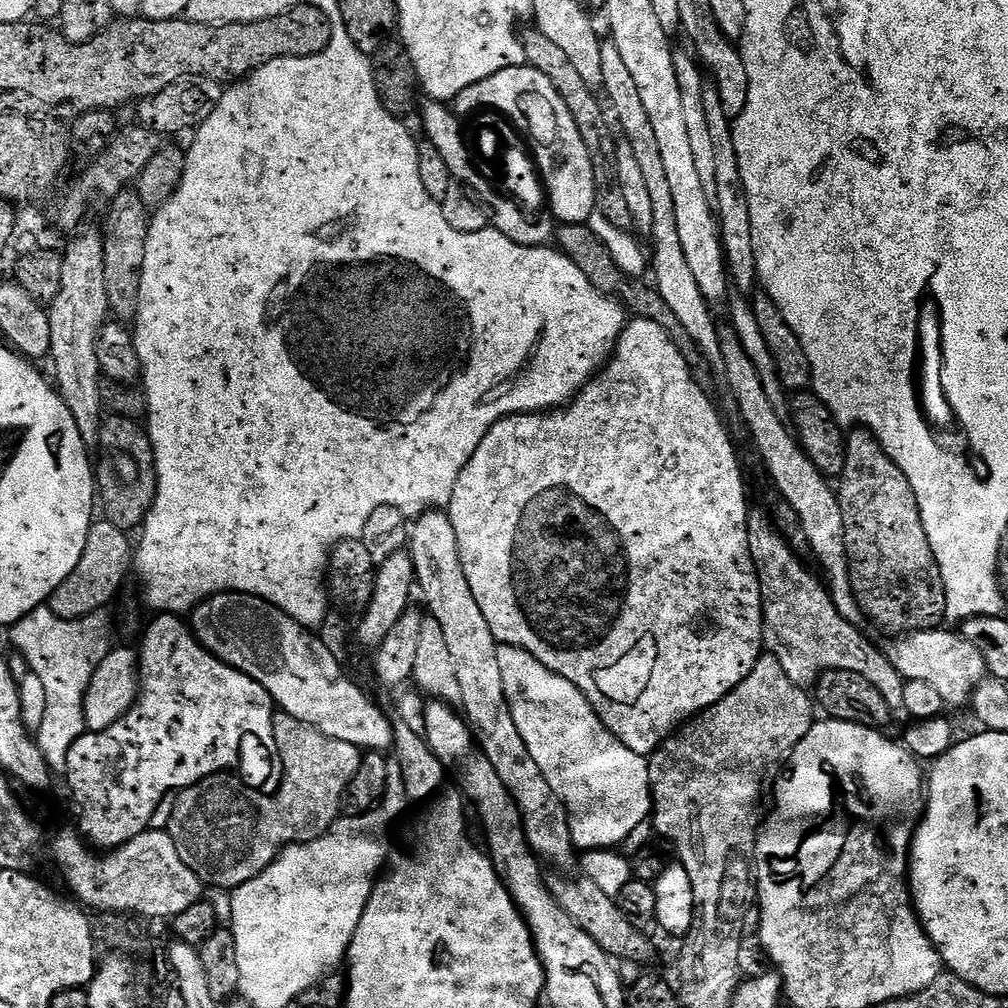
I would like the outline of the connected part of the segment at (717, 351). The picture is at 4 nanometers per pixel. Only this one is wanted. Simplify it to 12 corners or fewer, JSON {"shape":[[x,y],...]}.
{"shape":[[601,43],[602,92],[650,193],[651,279],[712,369],[721,331],[686,263],[638,85]]}

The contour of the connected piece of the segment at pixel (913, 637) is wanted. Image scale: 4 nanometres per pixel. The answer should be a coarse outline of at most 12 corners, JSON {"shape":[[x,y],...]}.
{"shape":[[959,631],[901,635],[886,648],[905,681],[945,705],[969,703],[989,675]]}

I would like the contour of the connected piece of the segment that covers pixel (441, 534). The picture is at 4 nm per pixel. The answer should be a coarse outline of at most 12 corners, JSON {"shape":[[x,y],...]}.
{"shape":[[444,510],[406,544],[462,712],[533,852],[568,868],[568,811],[534,762]]}

